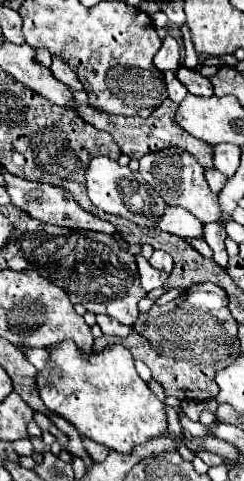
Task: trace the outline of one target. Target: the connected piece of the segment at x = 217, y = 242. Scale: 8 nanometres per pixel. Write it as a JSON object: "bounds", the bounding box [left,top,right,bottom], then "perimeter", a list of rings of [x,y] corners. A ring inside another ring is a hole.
{"bounds":[203,220,227,268],"perimeter":[[[221,220],[219,222],[211,222],[203,224],[203,240],[213,248],[213,260],[221,266],[221,268],[225,268],[225,264],[227,264],[227,250],[225,250],[225,244],[223,244],[223,240],[227,238],[227,232],[225,232],[225,228],[223,228],[223,224],[221,224]]]}

